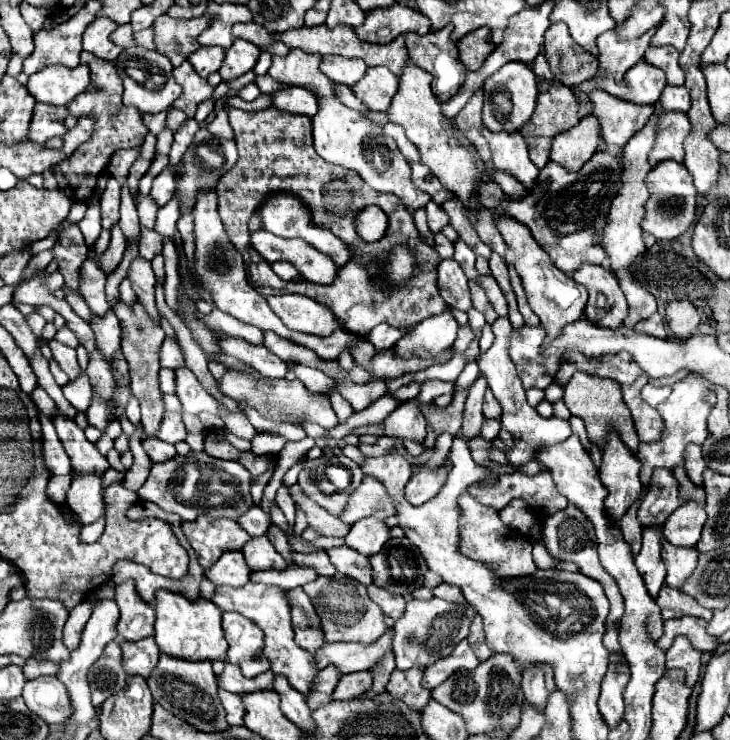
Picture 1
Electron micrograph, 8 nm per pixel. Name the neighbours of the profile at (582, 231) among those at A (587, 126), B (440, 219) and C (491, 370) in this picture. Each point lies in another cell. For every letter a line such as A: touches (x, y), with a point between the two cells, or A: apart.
A: touches (568, 167)
B: apart
C: apart

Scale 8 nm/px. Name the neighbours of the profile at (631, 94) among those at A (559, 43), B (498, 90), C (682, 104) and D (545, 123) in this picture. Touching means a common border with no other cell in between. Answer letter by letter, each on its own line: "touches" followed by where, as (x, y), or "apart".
A: touches (586, 79)
B: apart
C: touches (661, 94)
D: touches (577, 112)

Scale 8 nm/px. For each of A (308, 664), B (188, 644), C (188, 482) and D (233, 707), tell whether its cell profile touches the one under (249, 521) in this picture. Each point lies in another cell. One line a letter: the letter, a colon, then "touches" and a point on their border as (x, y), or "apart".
A: apart
B: apart
C: touches (243, 512)
D: apart

